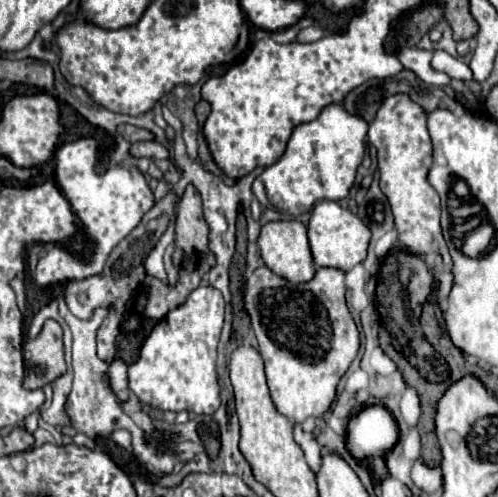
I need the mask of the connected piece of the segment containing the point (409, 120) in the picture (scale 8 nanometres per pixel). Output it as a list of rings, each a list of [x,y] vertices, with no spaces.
[[[407,94],[389,96],[381,104],[375,120],[369,124],[367,136],[369,144],[377,148],[381,174],[379,184],[389,198],[391,212],[395,216],[395,228],[399,232],[399,242],[405,250],[425,256],[429,268],[433,268],[437,302],[441,308],[445,308],[453,284],[453,262],[441,234],[439,194],[427,182],[427,172],[431,168],[431,136],[427,132],[427,112]]]

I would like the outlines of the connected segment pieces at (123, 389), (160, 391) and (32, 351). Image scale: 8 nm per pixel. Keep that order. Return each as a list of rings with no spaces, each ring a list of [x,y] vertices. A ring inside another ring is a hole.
[[[113,360],[109,364],[109,370],[107,370],[107,382],[111,386],[111,390],[121,398],[125,400],[127,398],[127,364],[123,360]]]
[[[199,286],[179,308],[171,310],[147,336],[139,360],[129,366],[129,388],[133,394],[161,412],[191,410],[213,414],[219,404],[217,344],[223,326],[225,302],[217,288]]]
[[[47,320],[43,332],[35,340],[23,344],[25,358],[25,382],[27,390],[43,388],[65,372],[61,326],[55,320]]]

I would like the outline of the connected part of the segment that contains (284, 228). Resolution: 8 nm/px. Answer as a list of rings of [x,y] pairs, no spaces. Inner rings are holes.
[[[279,220],[279,222],[265,224],[257,244],[259,244],[259,252],[265,266],[269,266],[275,274],[291,282],[309,282],[315,276],[315,262],[309,248],[307,228],[299,220]]]

